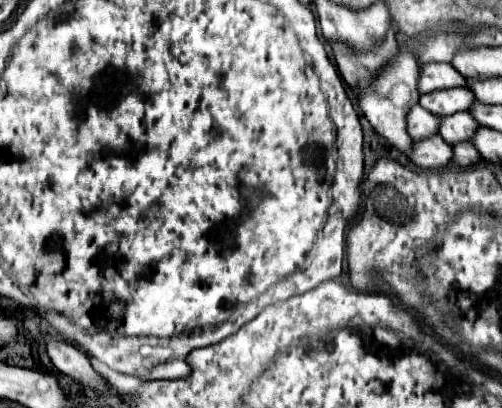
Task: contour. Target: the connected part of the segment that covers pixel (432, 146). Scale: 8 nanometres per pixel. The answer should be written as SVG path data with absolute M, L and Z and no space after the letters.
M432 136L428 140L416 142L408 156L420 168L438 170L446 168L452 162L452 146L446 146L446 142L440 136Z

